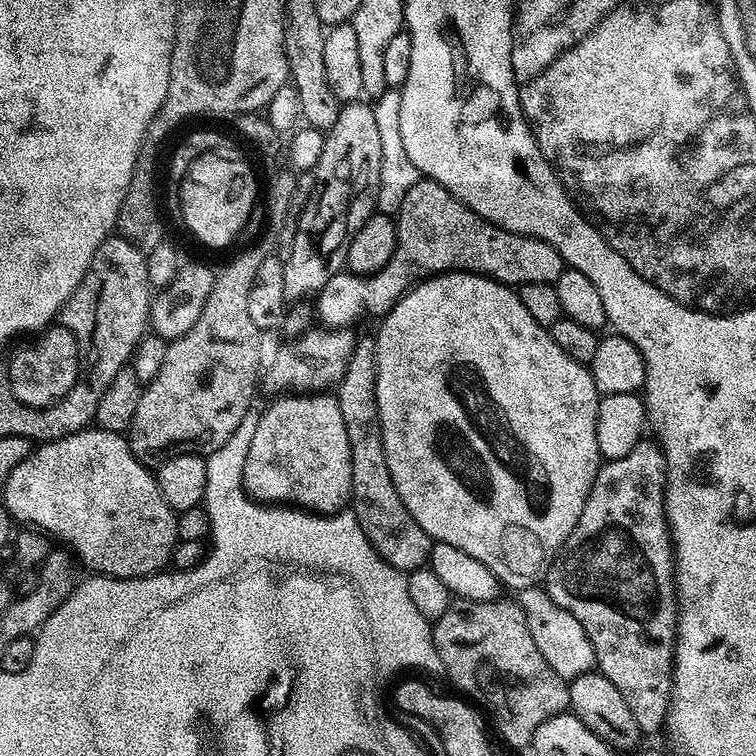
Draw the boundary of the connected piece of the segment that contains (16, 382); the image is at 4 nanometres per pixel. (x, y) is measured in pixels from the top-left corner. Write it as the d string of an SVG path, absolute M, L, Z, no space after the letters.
M61 324L46 328L32 346L18 351L7 361L8 380L11 392L24 405L31 408L48 408L63 400L80 376L80 358L77 339L73 332Z

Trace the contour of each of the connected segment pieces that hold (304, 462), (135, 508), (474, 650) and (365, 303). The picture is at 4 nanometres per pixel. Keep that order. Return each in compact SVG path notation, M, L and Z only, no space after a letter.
M332 394L288 395L292 396L284 396L260 412L258 427L254 429L250 450L246 454L244 488L253 499L261 502L287 502L321 514L341 511L349 503L352 494L350 438L346 438L342 410L338 410L338 402Z
M89 426L83 432L75 432L66 438L33 447L28 457L14 466L10 478L6 478L2 496L2 507L17 525L31 526L47 534L53 541L61 540L64 543L61 545L81 565L84 563L92 574L111 576L116 580L151 576L171 561L172 552L178 543L177 513L162 498L149 465L132 453L127 435L107 432L99 426Z
M504 599L470 600L448 607L446 614L432 624L432 641L444 663L446 676L487 713L491 727L500 731L510 747L527 749L534 730L542 722L569 711L569 681L554 674L550 662L542 658L530 635L530 626L526 626L522 606L515 599Z
M420 178L416 185L412 186L404 198L402 198L400 211L394 216L396 222L396 245L394 254L390 254L390 262L382 266L369 276L359 276L347 270L341 270L337 276L330 278L326 286L318 293L314 300L314 316L320 320L325 329L348 330L356 324L364 315L383 318L398 301L415 288L417 283L428 279L430 276L438 276L441 272L477 272L480 276L491 276L499 284L519 286L526 282L546 282L555 284L556 279L564 273L566 267L564 259L544 240L539 240L526 234L514 234L510 230L502 230L494 226L486 218L482 218L470 206L466 206L446 186L427 178Z

